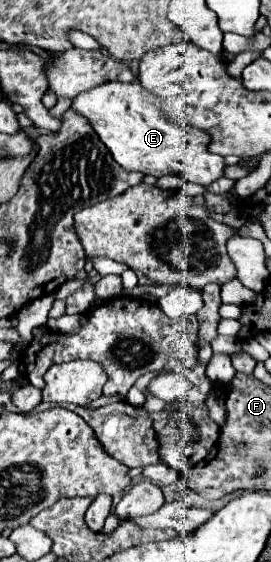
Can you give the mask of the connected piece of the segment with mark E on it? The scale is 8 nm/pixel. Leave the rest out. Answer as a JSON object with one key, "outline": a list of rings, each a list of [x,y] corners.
{"outline":[[[107,80],[95,88],[81,92],[73,98],[71,110],[89,120],[101,142],[109,148],[115,162],[125,170],[135,170],[151,176],[179,174],[189,184],[207,186],[221,178],[225,162],[221,156],[207,150],[209,136],[193,126],[179,126],[165,120],[159,108],[159,100],[153,98],[137,80],[119,82]]]}

